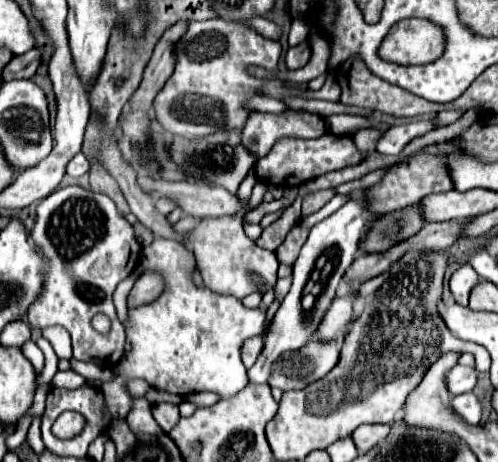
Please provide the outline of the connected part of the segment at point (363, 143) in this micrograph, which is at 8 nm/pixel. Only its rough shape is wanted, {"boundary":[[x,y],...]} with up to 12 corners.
{"boundary":[[378,128],[358,130],[354,144],[366,158],[376,152],[384,132]]}

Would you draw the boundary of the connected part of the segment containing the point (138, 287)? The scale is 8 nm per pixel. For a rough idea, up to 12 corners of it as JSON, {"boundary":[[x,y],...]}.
{"boundary":[[144,272],[136,280],[128,306],[148,304],[164,292],[158,272]]}

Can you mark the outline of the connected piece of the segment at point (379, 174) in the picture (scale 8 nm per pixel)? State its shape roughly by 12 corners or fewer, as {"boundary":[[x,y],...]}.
{"boundary":[[388,167],[368,173],[361,179],[335,188],[336,193],[346,194],[354,189],[366,189],[385,175]]}

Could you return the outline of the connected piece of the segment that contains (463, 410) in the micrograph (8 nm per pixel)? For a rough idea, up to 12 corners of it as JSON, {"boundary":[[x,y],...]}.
{"boundary":[[474,392],[452,400],[454,410],[470,424],[480,424],[482,404]]}

